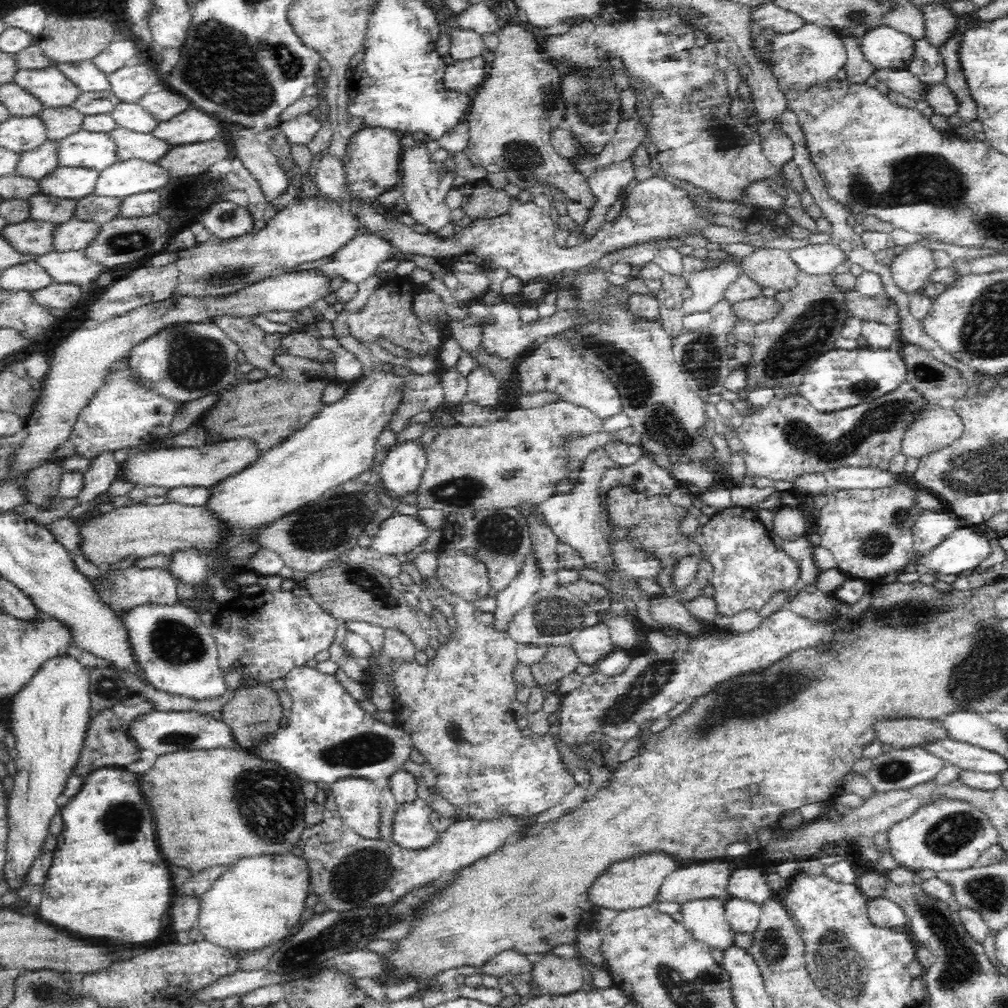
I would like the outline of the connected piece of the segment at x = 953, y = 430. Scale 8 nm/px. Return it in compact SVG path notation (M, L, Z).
M927 402L907 424L901 440L901 452L918 458L924 453L942 448L963 432L963 420L954 409Z

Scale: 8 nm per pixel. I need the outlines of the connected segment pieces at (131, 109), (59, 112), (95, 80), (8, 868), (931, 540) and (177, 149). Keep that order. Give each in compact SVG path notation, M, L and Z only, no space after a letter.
M121 102L113 110L112 115L118 121L118 127L135 132L150 132L160 126L161 121L150 111L146 111L140 103Z
M73 106L46 107L38 114L38 117L46 123L48 139L53 141L64 140L83 129L84 113Z
M92 60L68 62L56 66L69 80L76 83L82 89L82 92L110 90L109 75L99 70Z
M70 655L52 658L42 664L30 682L13 695L10 716L15 741L12 745L18 750L18 755L7 810L9 833L4 880L16 896L26 884L26 876L34 860L44 850L44 840L50 834L50 822L61 812L56 798L64 792L84 749L87 724L91 717L87 670Z
M922 509L913 524L913 550L918 556L930 552L962 525L954 514Z
M217 137L209 142L194 142L173 146L158 163L170 171L170 176L199 175L232 155L232 145L224 137Z

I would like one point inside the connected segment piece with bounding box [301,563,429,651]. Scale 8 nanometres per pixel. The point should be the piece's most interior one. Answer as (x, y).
(349, 592)

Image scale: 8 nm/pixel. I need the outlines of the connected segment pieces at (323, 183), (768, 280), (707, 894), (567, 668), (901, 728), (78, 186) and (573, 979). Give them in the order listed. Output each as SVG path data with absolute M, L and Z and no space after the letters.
M325 152L316 166L316 184L326 197L345 197L345 170L343 161Z
M756 248L743 257L742 263L741 271L749 274L764 288L774 288L777 291L794 288L800 272L788 249Z
M703 861L674 870L660 886L659 902L682 904L691 900L730 897L728 882L734 866L730 862Z
M552 645L545 647L543 657L530 664L532 670L532 688L528 705L528 712L537 711L543 705L546 686L560 678L574 672L580 664L579 656L571 646Z
M899 718L878 720L874 725L874 737L896 749L928 747L936 740L947 737L939 719Z
M60 166L38 183L42 194L80 199L94 193L98 178L100 171L96 169Z
M550 952L534 962L533 981L540 987L540 995L566 995L579 992L587 982L587 973L578 958L564 960Z

